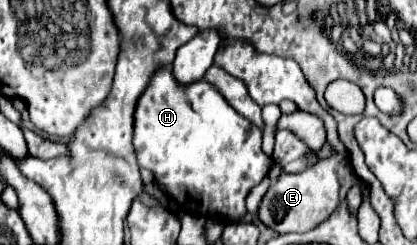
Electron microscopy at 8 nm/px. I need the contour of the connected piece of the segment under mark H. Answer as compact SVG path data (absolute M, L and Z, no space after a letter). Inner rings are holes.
M170 69L152 77L136 105L134 149L138 165L150 169L166 195L192 215L216 215L230 223L246 215L248 193L272 167L272 159L262 153L260 141L262 131L238 115L208 81L182 87Z

